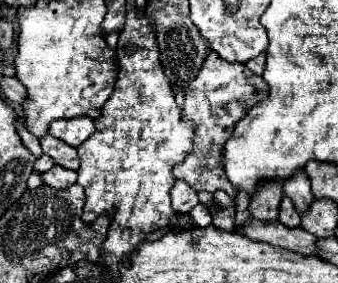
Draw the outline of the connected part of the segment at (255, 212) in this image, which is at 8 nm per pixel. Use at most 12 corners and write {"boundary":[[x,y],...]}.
{"boundary":[[283,186],[269,188],[253,196],[251,218],[275,222],[279,214]]}

